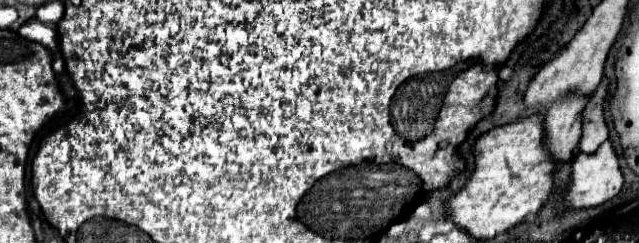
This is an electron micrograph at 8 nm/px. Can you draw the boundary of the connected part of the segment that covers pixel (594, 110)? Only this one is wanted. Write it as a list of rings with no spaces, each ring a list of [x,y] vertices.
[[[602,79],[600,87],[588,97],[588,103],[582,111],[582,137],[578,149],[588,155],[592,155],[608,139],[608,127],[604,123],[604,111],[602,111],[606,87],[608,79]]]

